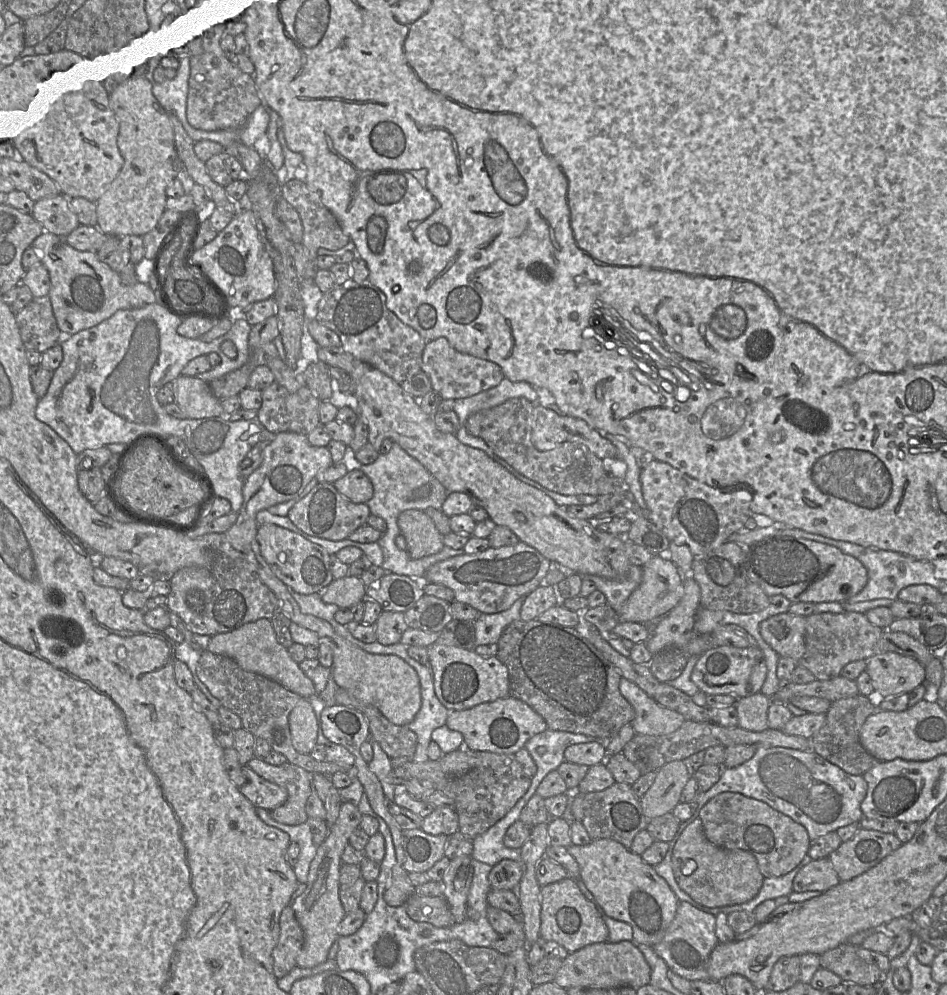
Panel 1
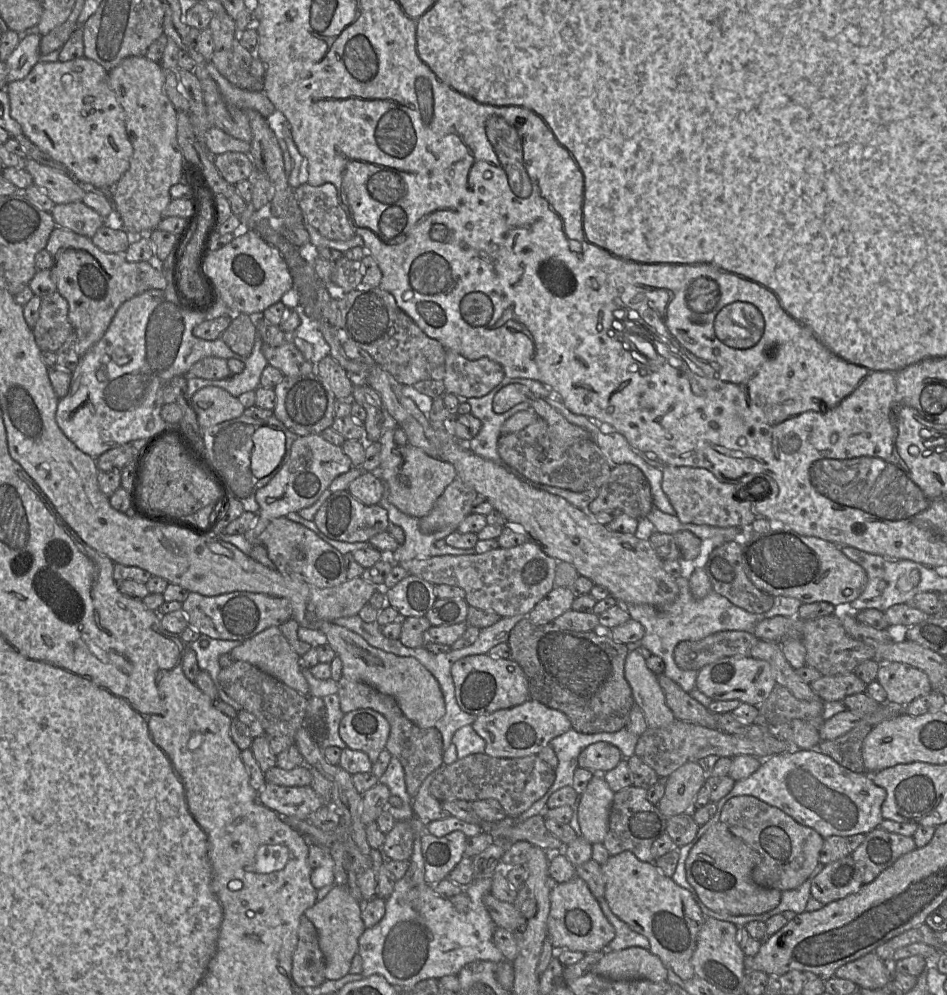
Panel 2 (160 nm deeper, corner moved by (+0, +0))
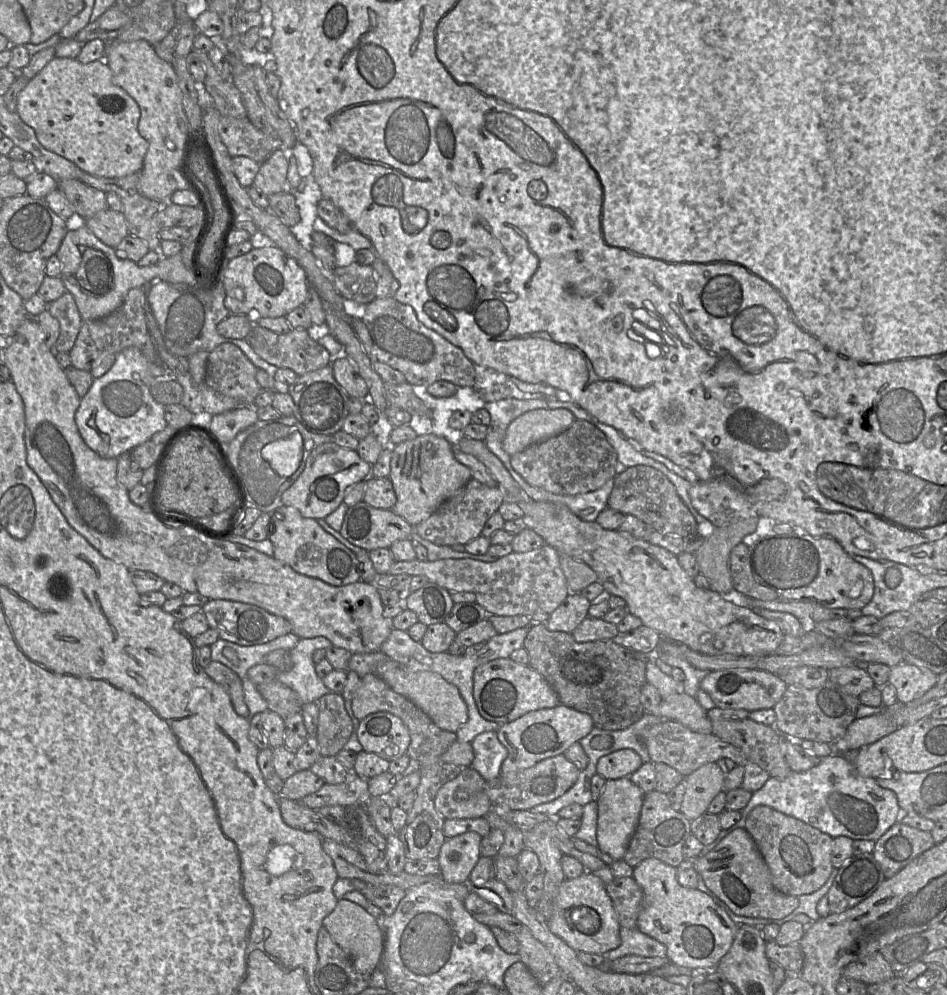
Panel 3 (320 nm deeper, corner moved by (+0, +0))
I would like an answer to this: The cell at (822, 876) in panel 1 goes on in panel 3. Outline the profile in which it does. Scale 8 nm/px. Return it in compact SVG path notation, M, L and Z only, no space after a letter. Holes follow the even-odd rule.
M872 853L853 854L837 869L826 896L831 914L841 913L871 896L886 879Z

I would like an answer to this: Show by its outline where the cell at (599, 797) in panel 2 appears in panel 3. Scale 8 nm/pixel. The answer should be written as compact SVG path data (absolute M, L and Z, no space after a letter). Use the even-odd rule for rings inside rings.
M629 777L606 780L604 789L596 800L597 847L615 860L623 860L629 842L638 826L645 793Z

